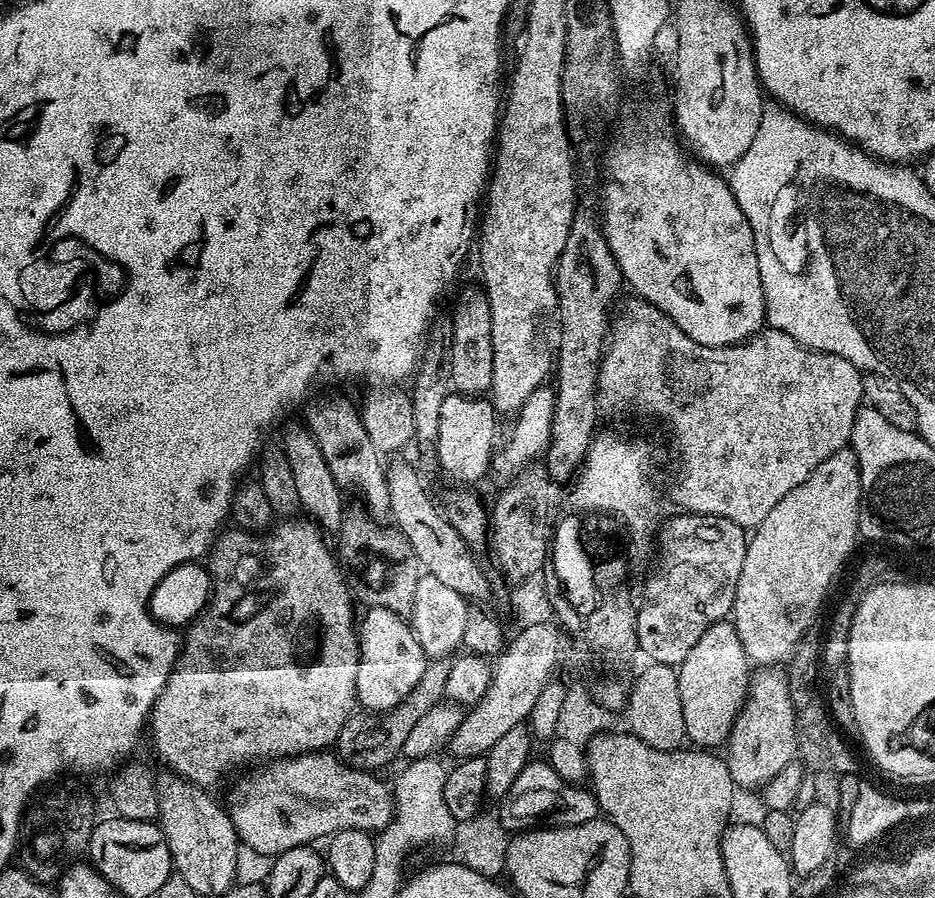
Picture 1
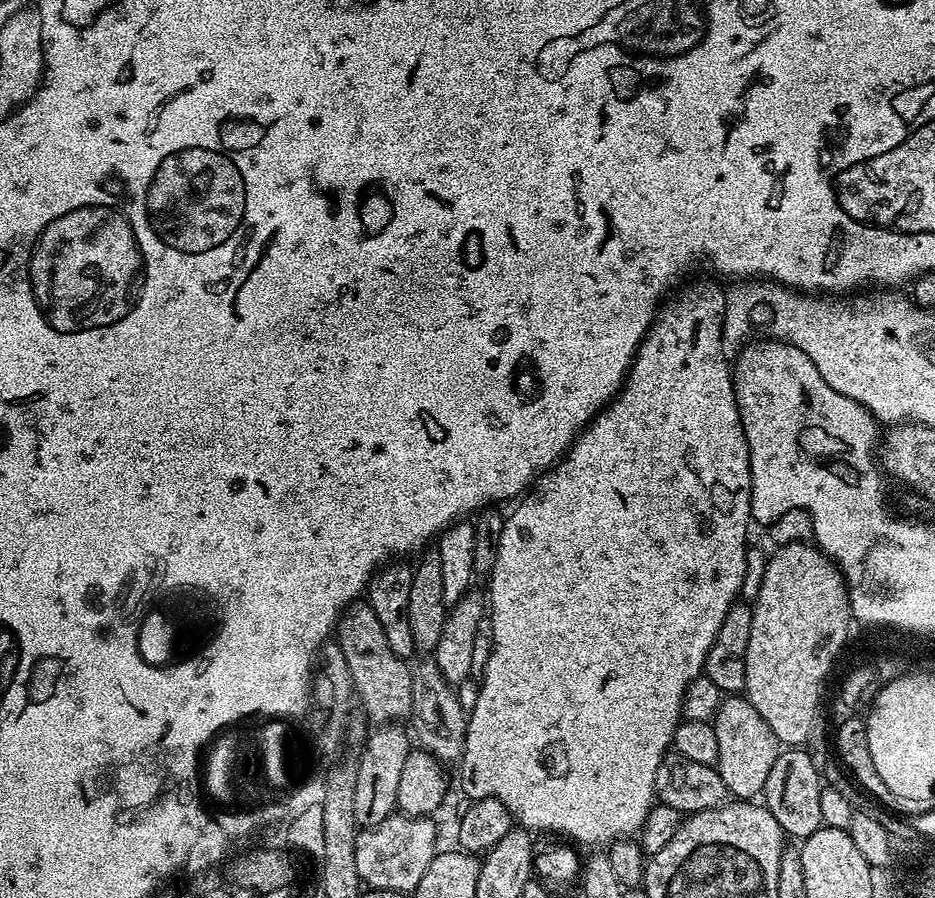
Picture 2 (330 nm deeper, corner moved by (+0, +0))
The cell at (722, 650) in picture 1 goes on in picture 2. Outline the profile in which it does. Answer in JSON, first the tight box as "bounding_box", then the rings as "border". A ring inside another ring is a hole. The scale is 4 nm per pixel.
{"bounding_box":[714,694,782,802],"border":[[[740,694],[721,699],[714,727],[718,734],[718,758],[714,767],[722,782],[726,782],[729,797],[740,802],[755,801],[763,793],[766,777],[782,751],[774,730],[766,726],[762,714],[758,714],[758,710]]]}

